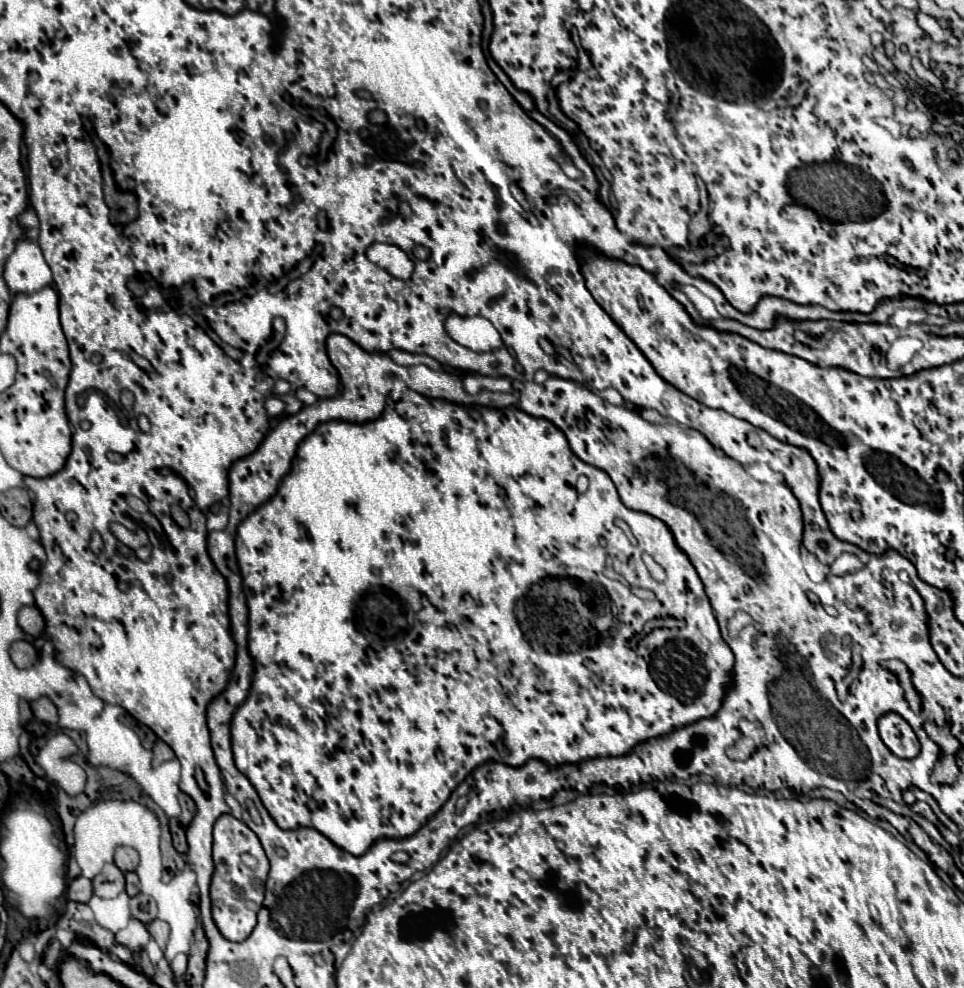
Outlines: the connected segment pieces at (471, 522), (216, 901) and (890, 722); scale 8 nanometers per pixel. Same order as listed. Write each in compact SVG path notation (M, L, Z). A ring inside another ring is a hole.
M407 391L397 407L385 409L383 415L373 421L319 423L315 431L301 441L293 469L281 481L275 497L257 507L239 525L235 537L237 561L243 575L243 585L247 585L249 653L255 659L255 673L249 697L235 711L231 721L231 749L235 767L249 777L275 823L281 829L295 829L299 825L313 827L351 855L363 855L373 841L381 837L401 839L413 835L429 817L433 817L433 813L437 813L437 809L441 809L441 805L449 799L449 793L485 761L503 759L507 765L519 767L529 759L559 765L579 763L587 757L619 757L649 737L665 735L675 727L685 727L701 717L711 717L717 713L721 707L721 697L725 695L725 685L729 683L729 669L733 669L733 651L721 637L703 583L685 551L675 543L675 537L667 525L629 525L631 533L639 541L641 551L647 551L665 569L667 579L665 583L653 587L655 599L651 601L635 597L631 591L625 591L625 587L621 589L621 585L611 585L615 581L605 579L603 575L603 559L607 553L603 541L619 537L619 527L615 525L619 511L629 509L621 503L611 477L605 471L581 461L569 449L563 431L551 421L533 417L517 407L491 409L477 405L453 405L441 399L427 399L417 391ZM579 475L587 475L589 479L589 489L585 493L577 493L575 489ZM539 577L577 577L585 583L595 581L605 585L617 607L619 623L625 625L625 631L619 631L615 639L605 639L599 645L587 647L579 653L535 651L521 635L519 623L513 615L513 605L523 593L529 591L533 583L539 581ZM365 585L381 585L391 589L415 611L415 625L409 629L401 645L393 645L393 649L377 649L377 645L369 645L367 639L361 639L363 633L355 627L353 613L355 599L361 597L363 589L367 589ZM647 623L673 623L673 627L649 629ZM633 637L637 637L637 643L631 643ZM493 741L501 741L509 749L507 755L499 757Z
M225 813L213 827L213 879L211 879L211 913L217 929L229 941L243 941L249 937L257 923L257 911L261 909L265 895L265 881L269 873L269 861L257 839L257 835L237 817ZM245 855L257 861L257 867L245 865Z
M887 713L879 717L879 735L883 743L901 759L917 757L921 745L911 725L897 713Z

